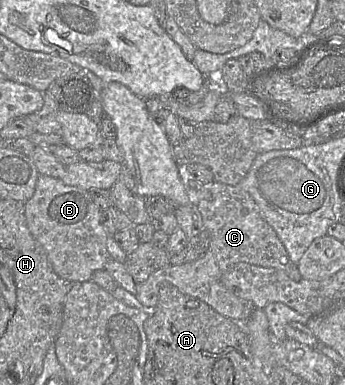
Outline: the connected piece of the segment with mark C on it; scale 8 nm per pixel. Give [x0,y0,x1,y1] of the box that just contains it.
[135,181,302,322]

